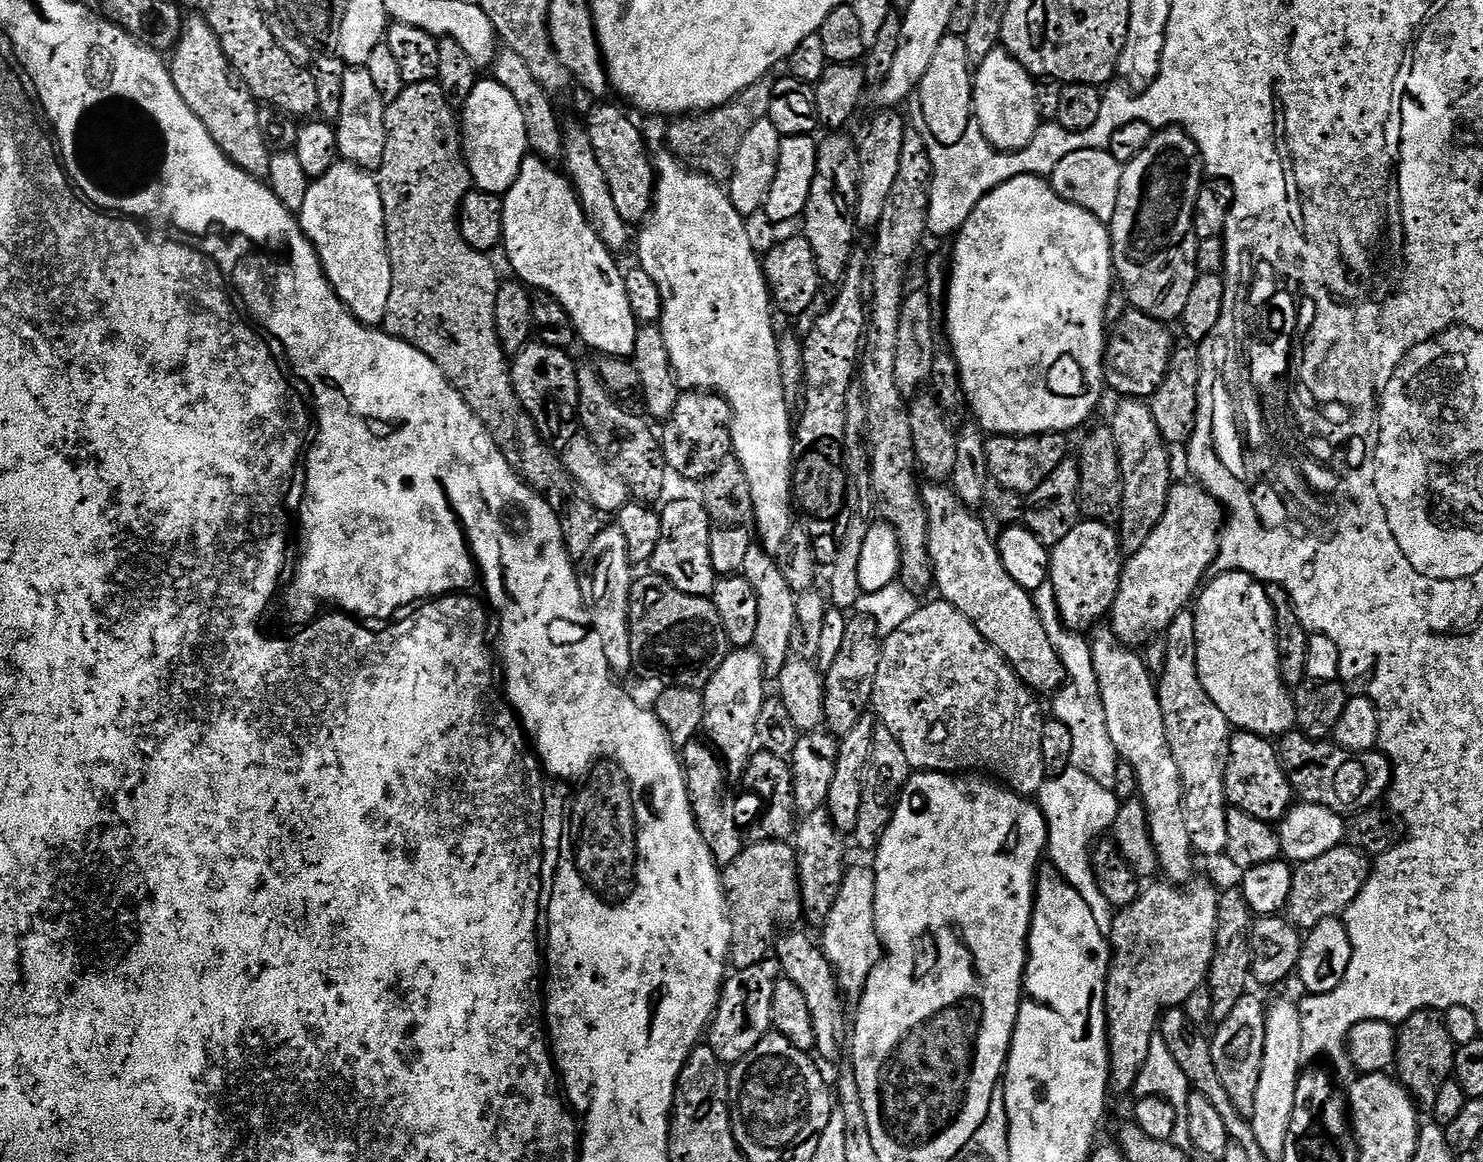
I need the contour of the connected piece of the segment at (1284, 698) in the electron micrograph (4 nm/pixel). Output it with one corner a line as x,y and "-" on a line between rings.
1245,572
1213,575
1195,597
1194,615
1198,678
1210,702
1222,710
1229,725
1269,738
1293,731
1296,728
1293,693
1280,677
1276,615
1267,587

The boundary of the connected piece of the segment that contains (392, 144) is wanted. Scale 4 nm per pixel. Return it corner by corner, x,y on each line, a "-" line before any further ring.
418,80
405,86
402,94
398,94
398,98
387,101
384,117
386,118
386,154
382,158
382,166
378,170
378,183
382,194
382,206
384,207
384,233
386,234
388,257
392,267
392,285
390,286
388,313
385,314
382,323
383,331
388,332
392,336
397,336
400,340
405,340
406,343
418,350
422,350
422,354
426,354
426,358
430,358
435,362
438,370
442,370
444,377
458,390
458,394
462,394
466,406
470,406
470,410
474,410
476,417
488,427
489,434
494,438
494,442
498,446
498,450
506,458
506,462
510,462
512,469
520,473
520,479
524,483
529,484
537,494
543,496
544,501
559,516
562,534
564,535
564,544
568,547
568,555
573,558
582,558
586,554
586,550
590,550
590,544
594,542
594,538
601,530
601,513
596,511
592,503
578,495
576,481
564,469
563,459
545,444
544,439
538,434
536,424
530,418
530,414
522,406
522,402
512,385
509,361
506,359
502,346
498,342
496,327
494,326
494,298
498,298
498,290
502,283
501,277
496,277
496,268
488,261
491,259
485,253
466,246
466,242
460,237
460,222
458,219
460,199
473,187
473,182
472,175
468,169
468,162
464,158
462,128
458,123
457,113
448,105
439,84
435,80

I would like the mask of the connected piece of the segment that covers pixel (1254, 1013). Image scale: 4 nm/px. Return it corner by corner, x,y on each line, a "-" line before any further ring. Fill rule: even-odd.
1249,994
1240,999
1238,1006
1230,1010
1228,1017
1219,1021
1217,1028
1220,1029
1210,1036
1214,1067
1218,1070
1218,1077
1230,1094
1234,1106
1247,1118
1254,1114
1254,1094
1258,1094
1258,1078
1262,1074
1267,1021
1266,1004
1263,1004
1255,994

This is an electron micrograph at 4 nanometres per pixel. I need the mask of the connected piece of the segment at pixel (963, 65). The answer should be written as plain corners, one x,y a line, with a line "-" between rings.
951,34
944,36
942,42
938,42
938,50
934,53
934,59
930,62
926,74
921,78
918,89
921,94
925,129
935,143
954,146
962,142
968,125
974,120
973,83
974,68
968,62
964,37

